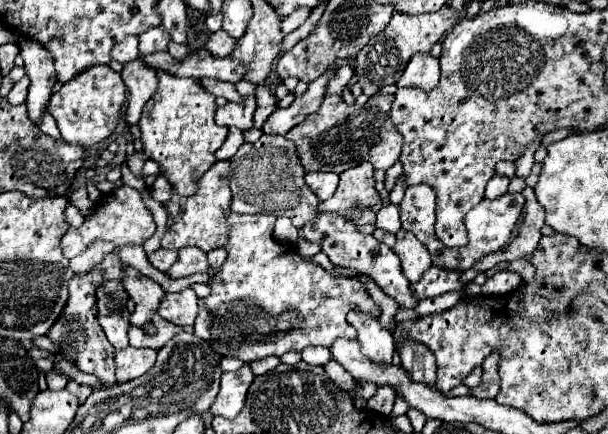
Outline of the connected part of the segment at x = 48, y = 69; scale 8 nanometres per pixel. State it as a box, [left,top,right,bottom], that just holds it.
[19,38,57,122]

